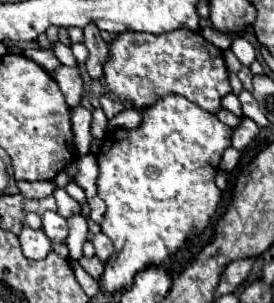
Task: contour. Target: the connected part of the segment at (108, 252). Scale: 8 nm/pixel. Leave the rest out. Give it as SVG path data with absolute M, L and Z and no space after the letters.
M100 232L100 234L96 234L96 236L94 236L92 244L94 244L94 248L96 248L96 256L100 258L100 262L102 262L102 264L106 264L106 262L110 260L110 256L114 254L112 240Z

